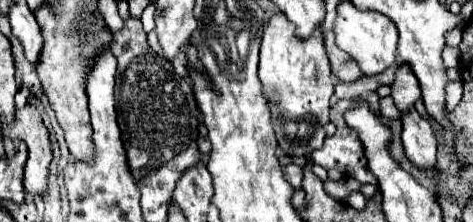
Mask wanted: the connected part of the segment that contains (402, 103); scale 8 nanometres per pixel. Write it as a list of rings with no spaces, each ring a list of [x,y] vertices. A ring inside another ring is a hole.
[[[399,66],[397,74],[395,74],[395,82],[391,84],[391,96],[397,104],[397,108],[403,112],[407,112],[419,98],[421,98],[421,90],[419,90],[419,80],[415,78],[415,74],[411,74],[409,66]]]

